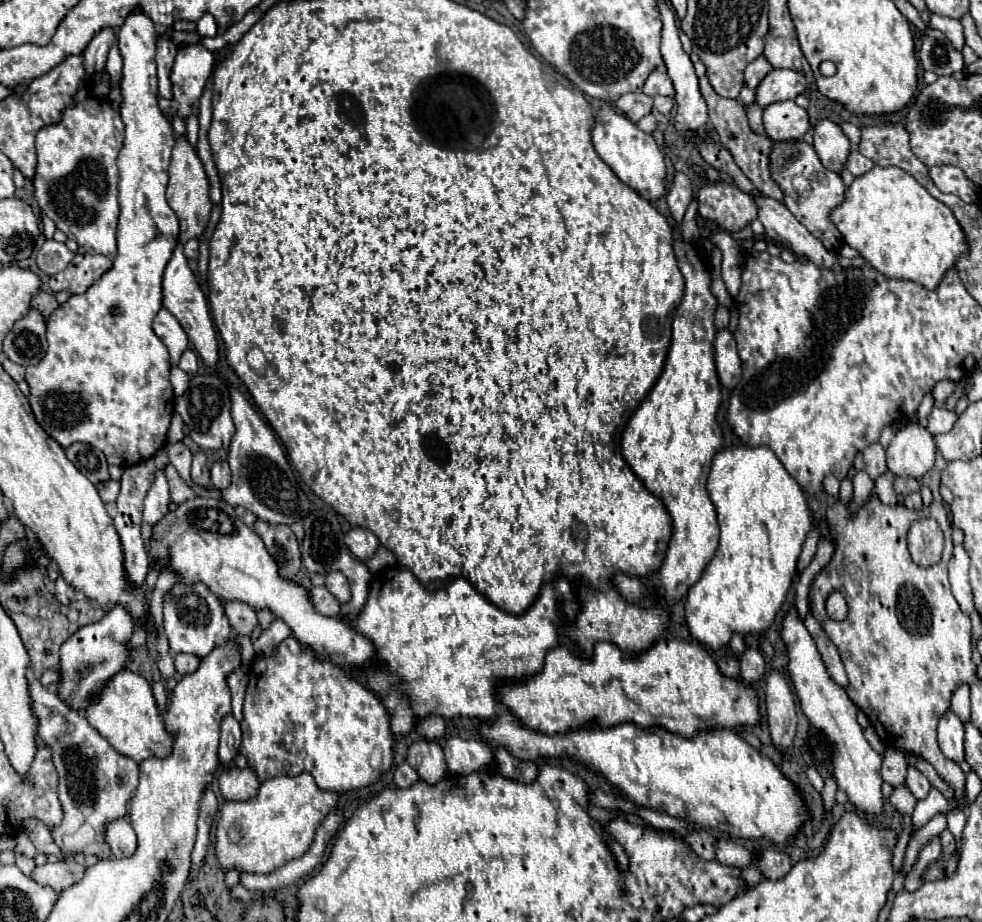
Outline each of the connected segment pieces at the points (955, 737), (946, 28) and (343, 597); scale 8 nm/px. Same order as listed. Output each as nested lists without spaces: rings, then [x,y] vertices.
[[[945,712],[939,720],[939,746],[941,752],[953,760],[961,762],[963,760],[963,750],[965,750],[965,728],[961,720],[953,712]]]
[[[931,14],[931,22],[929,26],[933,30],[939,30],[943,32],[955,50],[961,50],[965,46],[965,34],[963,34],[963,26],[959,20],[953,20],[953,18],[945,18],[945,16],[937,16],[937,14]]]
[[[329,572],[327,578],[325,578],[325,588],[327,588],[341,604],[345,604],[345,602],[351,598],[349,582],[347,582],[347,578],[345,578],[341,572]]]

